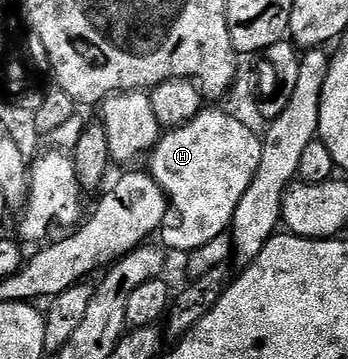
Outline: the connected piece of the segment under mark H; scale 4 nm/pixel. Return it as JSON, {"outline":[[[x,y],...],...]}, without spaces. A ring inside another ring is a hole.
{"outline":[[[211,108],[201,110],[198,117],[186,123],[185,126],[169,129],[149,155],[148,172],[163,188],[174,214],[180,217],[176,223],[165,225],[160,232],[161,245],[169,251],[196,251],[209,244],[215,237],[229,233],[238,204],[242,196],[246,196],[246,188],[250,188],[258,172],[264,147],[261,135],[246,128],[235,113],[229,113],[224,110],[211,110]]]}

